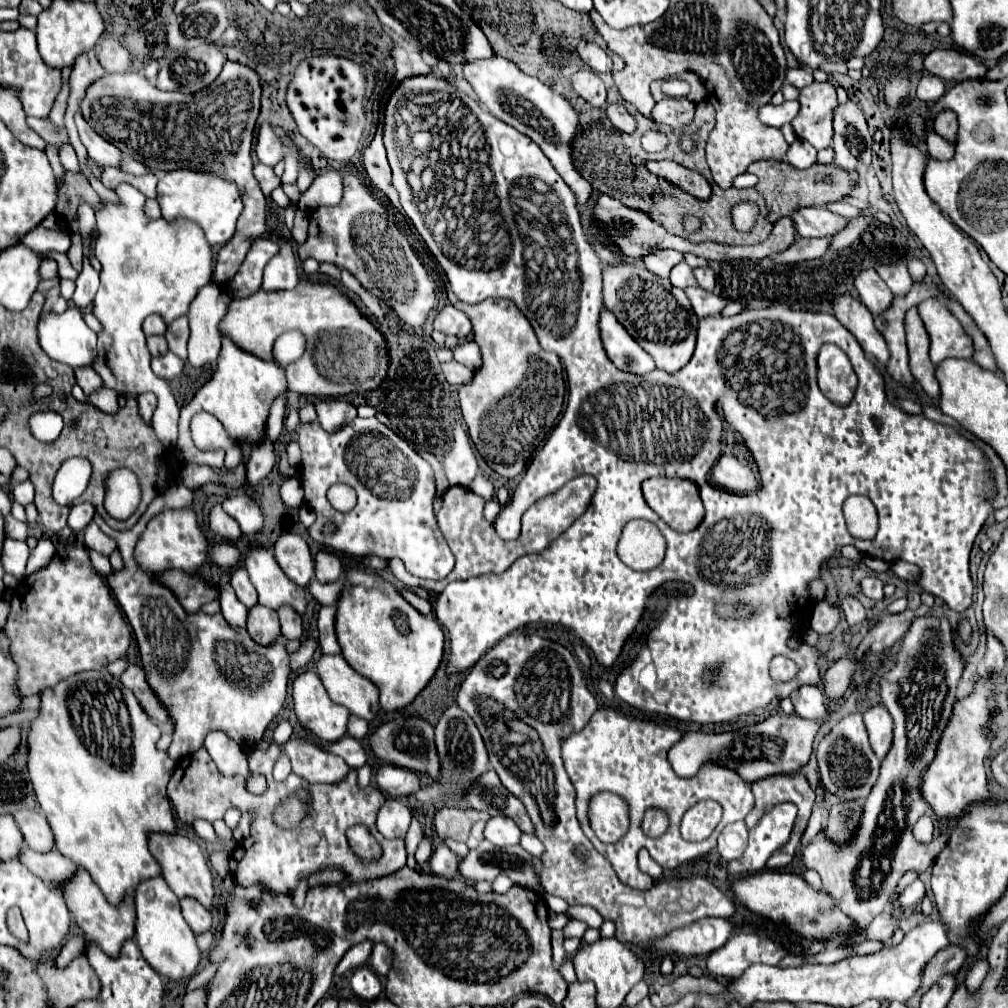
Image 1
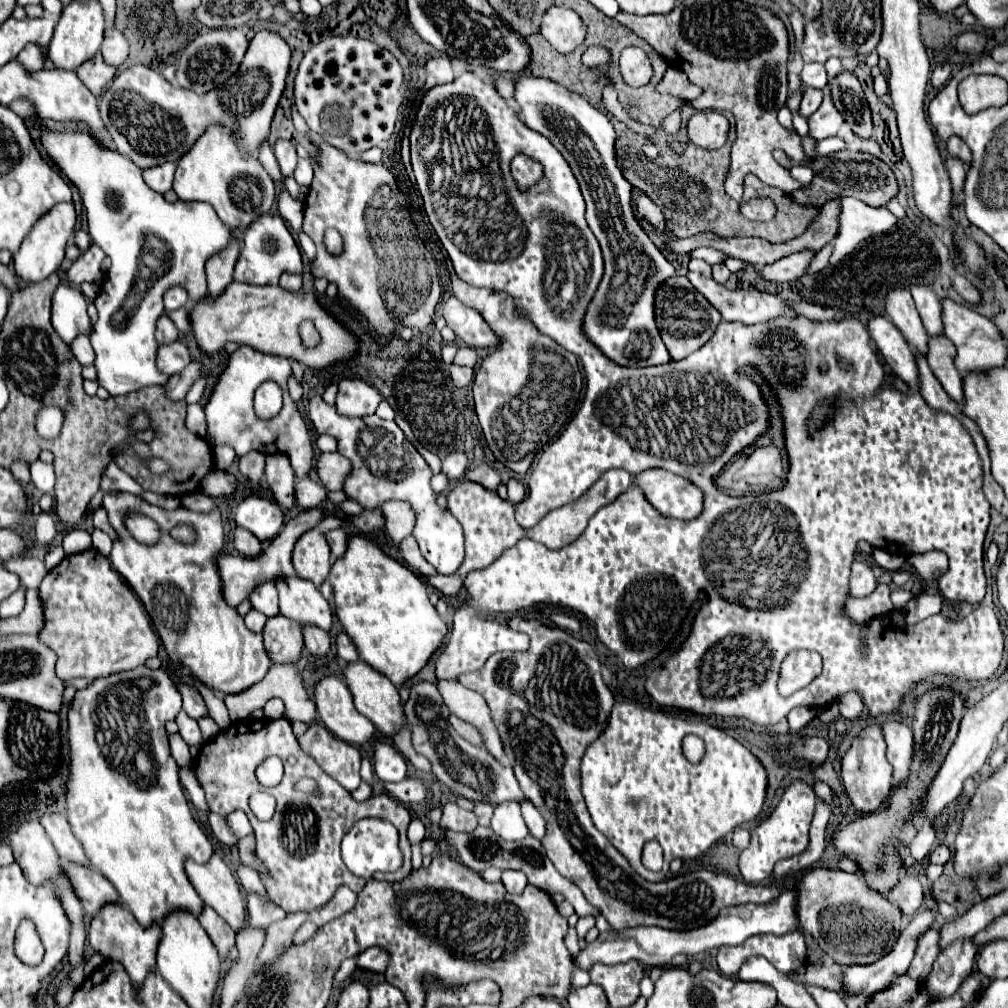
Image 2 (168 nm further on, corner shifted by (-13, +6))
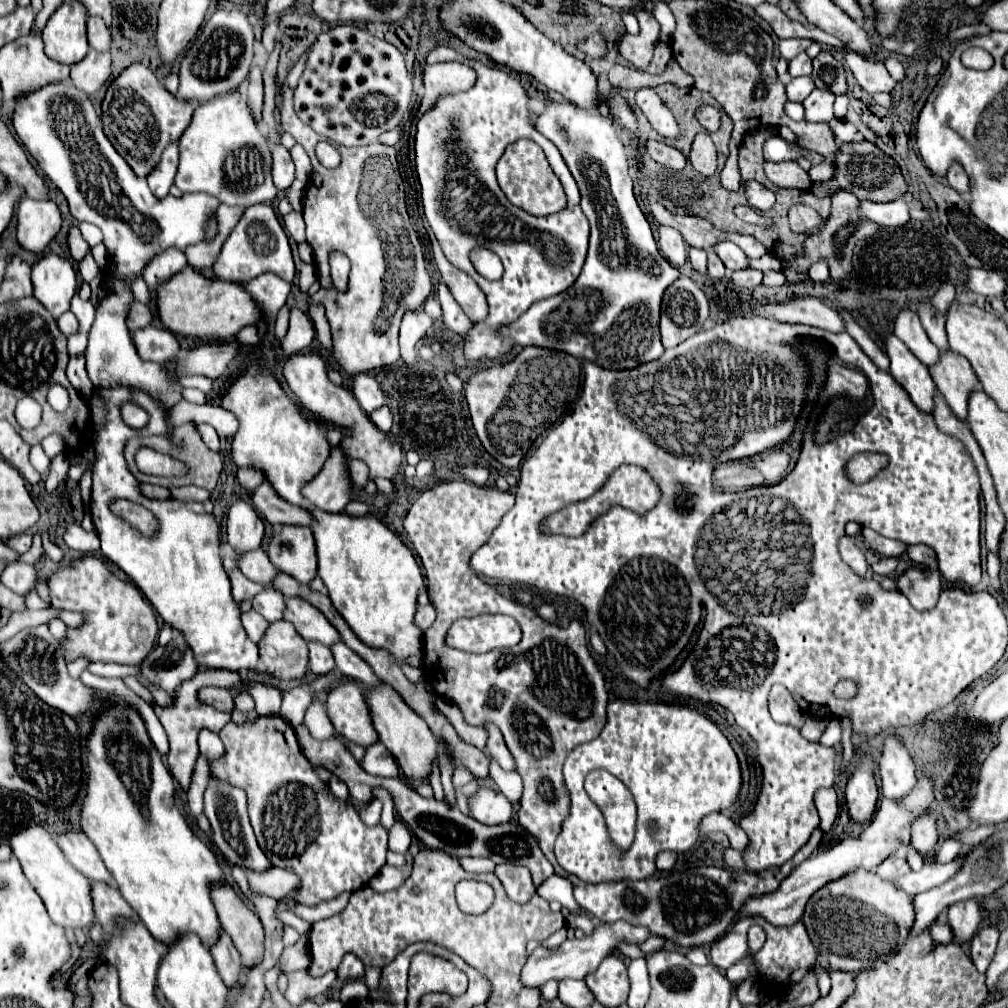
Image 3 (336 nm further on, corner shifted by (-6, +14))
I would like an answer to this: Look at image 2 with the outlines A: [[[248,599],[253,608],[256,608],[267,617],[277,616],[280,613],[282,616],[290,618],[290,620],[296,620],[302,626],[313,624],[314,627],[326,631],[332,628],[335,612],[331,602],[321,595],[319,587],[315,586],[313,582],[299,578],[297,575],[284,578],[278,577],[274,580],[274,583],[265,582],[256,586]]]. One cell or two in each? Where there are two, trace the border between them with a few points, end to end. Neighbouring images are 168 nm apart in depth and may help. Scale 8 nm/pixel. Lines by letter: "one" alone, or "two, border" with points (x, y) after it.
A: two, border (274, 583), (274, 588), (277, 592), (278, 610), (280, 612)

